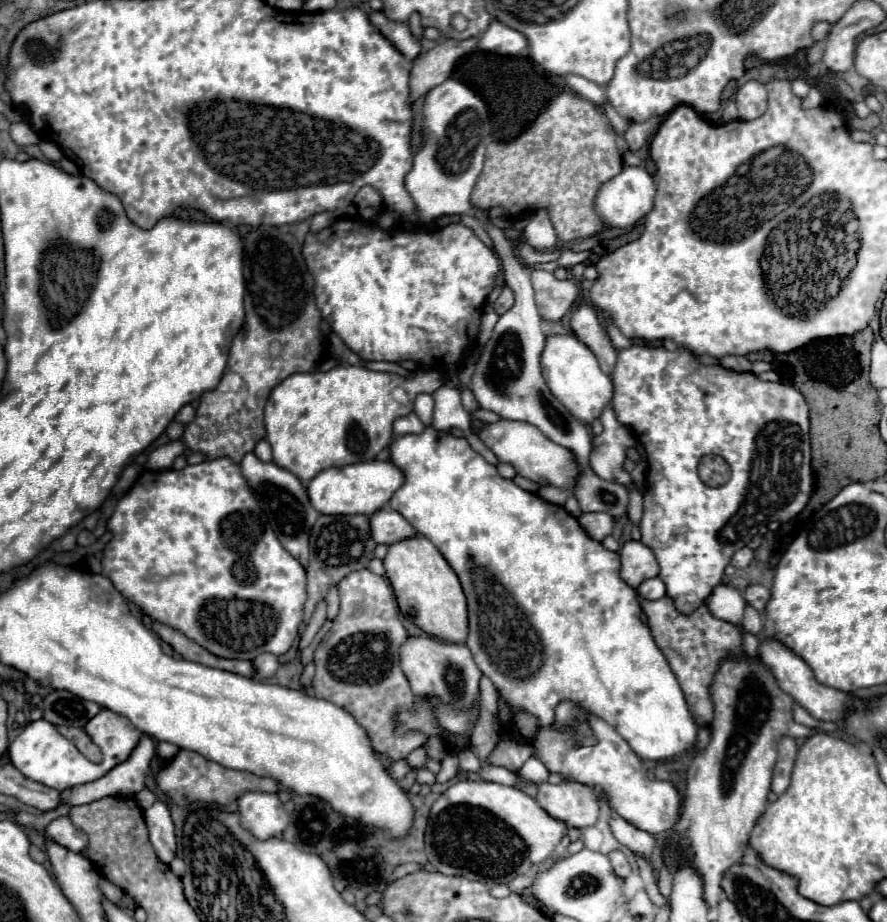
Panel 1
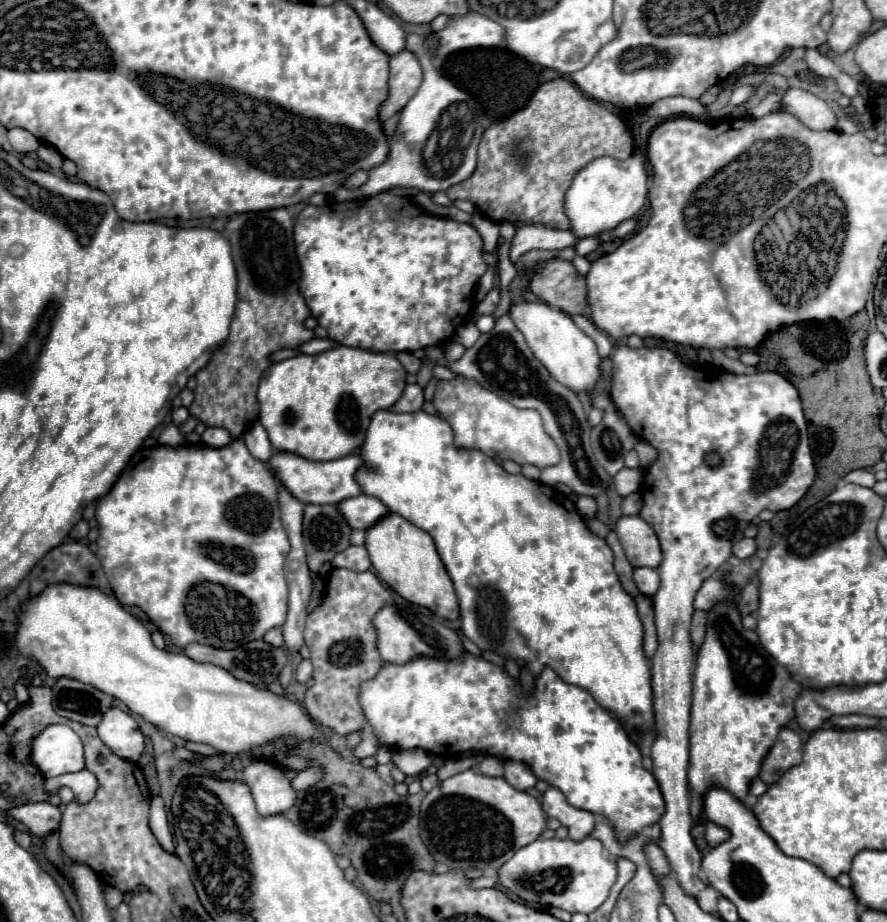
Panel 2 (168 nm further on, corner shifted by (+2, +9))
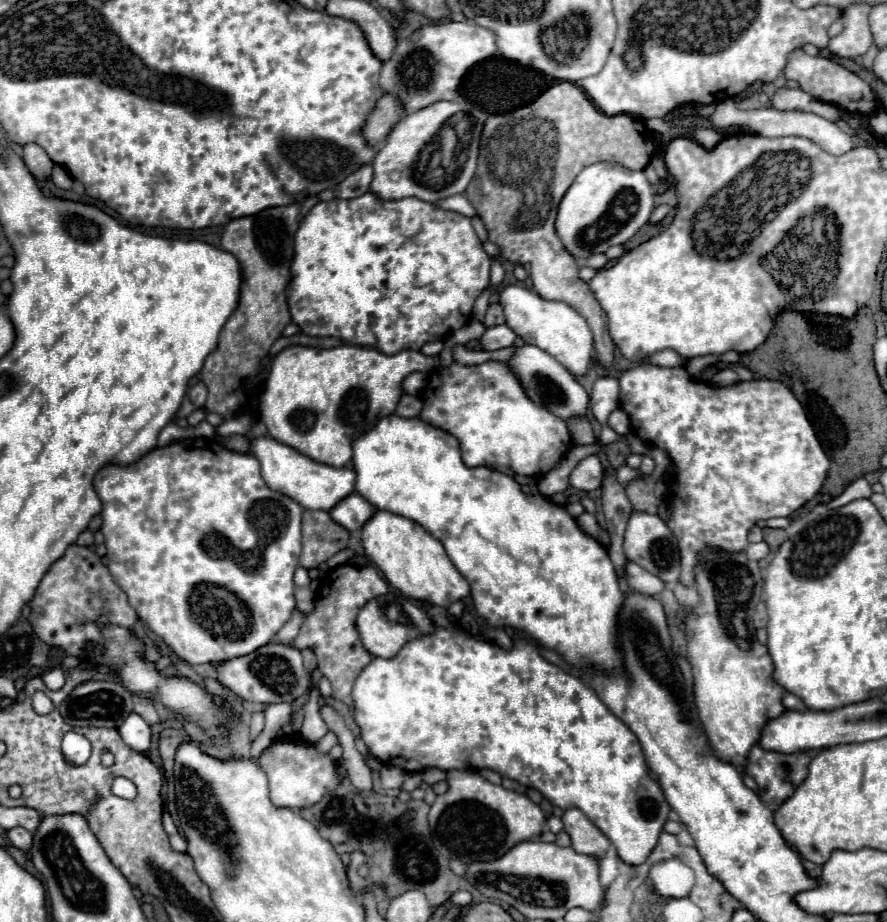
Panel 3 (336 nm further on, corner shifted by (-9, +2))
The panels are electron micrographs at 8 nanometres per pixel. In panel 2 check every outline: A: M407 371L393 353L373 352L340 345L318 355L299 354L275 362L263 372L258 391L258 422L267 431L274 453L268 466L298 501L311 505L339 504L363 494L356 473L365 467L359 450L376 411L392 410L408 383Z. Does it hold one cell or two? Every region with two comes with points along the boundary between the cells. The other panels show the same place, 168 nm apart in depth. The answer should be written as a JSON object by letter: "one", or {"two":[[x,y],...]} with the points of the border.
{"A":{"two":[[274,452],[292,452],[310,460],[331,460],[356,451],[358,452]]}}

